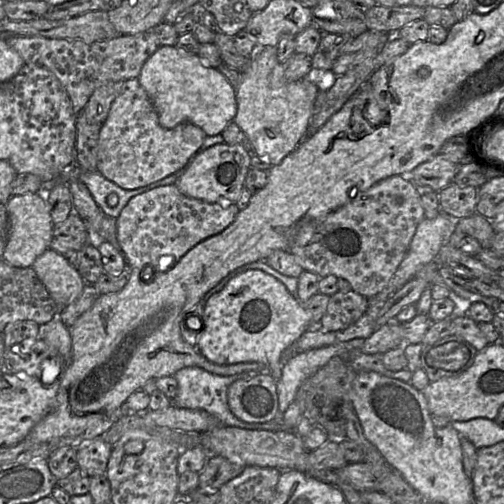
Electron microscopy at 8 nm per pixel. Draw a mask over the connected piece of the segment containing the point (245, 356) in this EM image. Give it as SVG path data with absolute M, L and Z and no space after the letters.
M250 269L230 279L221 291L205 302L204 328L198 334L196 348L203 357L218 365L242 362L263 365L266 373L277 382L283 367L282 353L310 328L312 328L310 315L283 283L262 270Z

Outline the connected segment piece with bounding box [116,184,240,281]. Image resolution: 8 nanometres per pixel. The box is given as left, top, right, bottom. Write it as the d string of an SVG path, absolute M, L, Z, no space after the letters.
M175 184L159 186L132 197L116 219L117 241L128 269L139 269L143 281L150 281L158 269L161 256L171 255L177 263L191 248L203 240L221 233L235 219L240 210L236 203L208 203L182 194Z

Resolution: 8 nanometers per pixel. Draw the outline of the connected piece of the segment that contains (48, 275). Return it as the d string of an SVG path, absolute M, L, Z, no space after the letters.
M47 249L32 268L59 307L59 312L82 293L86 282L64 255Z

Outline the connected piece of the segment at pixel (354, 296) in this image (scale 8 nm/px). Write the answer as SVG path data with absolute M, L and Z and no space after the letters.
M353 290L337 291L330 296L327 310L319 327L323 331L337 331L356 322L368 308L368 299Z

